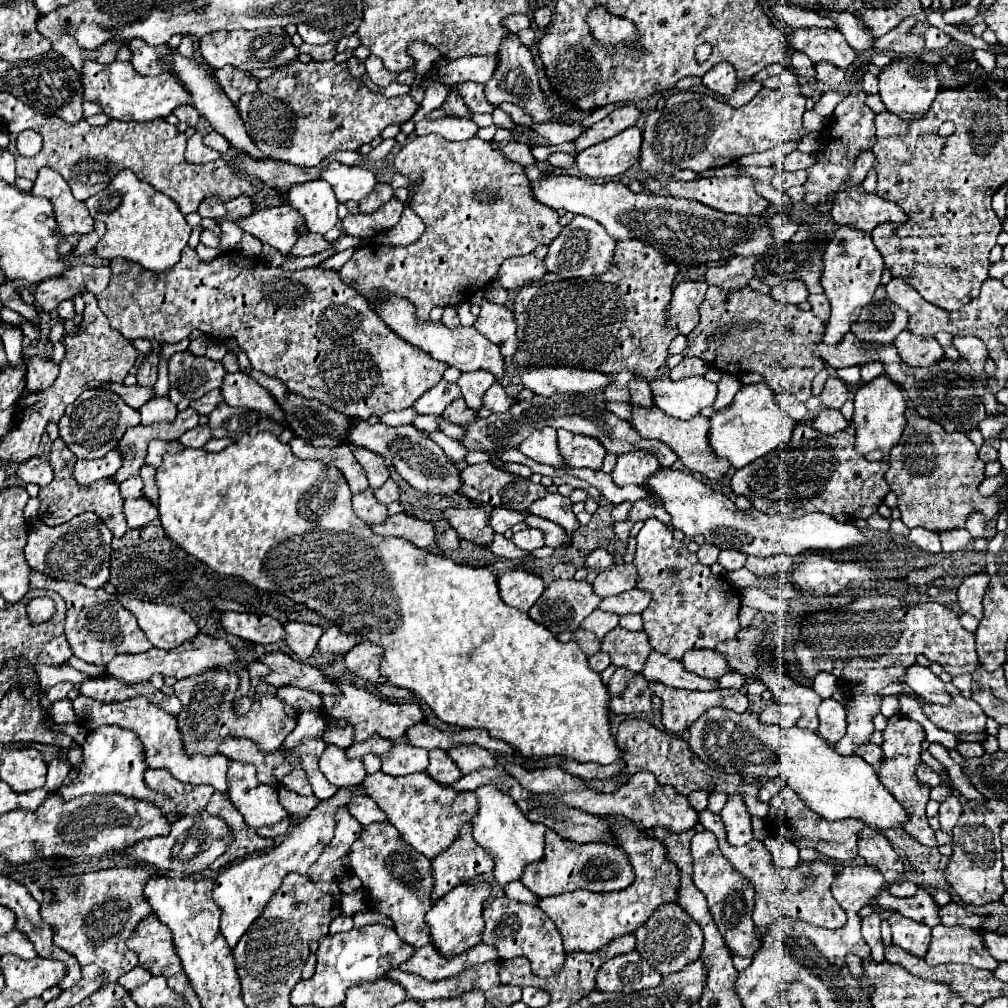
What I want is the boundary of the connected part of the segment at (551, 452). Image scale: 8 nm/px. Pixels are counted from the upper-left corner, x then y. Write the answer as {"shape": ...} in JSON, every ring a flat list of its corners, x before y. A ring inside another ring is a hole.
{"shape":[[540,429,534,431,526,441,520,443,520,451,528,457,532,457,536,463,550,465,554,469,568,469,564,463,560,451,558,451,558,441,556,441,556,431,554,429]]}

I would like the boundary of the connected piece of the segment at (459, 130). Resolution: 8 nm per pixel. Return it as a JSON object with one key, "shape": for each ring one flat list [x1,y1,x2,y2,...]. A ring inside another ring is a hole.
{"shape":[[444,117,439,119,422,119,416,123,416,135,438,133,448,141,464,141,472,139,478,131,478,125,468,118]]}

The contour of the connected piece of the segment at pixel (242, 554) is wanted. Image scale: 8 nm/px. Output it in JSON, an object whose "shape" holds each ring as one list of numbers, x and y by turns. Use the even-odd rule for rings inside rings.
{"shape":[[262,431,256,437,244,435,230,447,226,447,220,453,210,453,206,449,184,449,182,453,166,453,162,465,158,467,158,485,160,485,160,521,166,531,166,535,176,541,186,553,200,557,202,563,206,563,210,569,222,573,222,575,234,575,242,577,244,581,256,585,258,589,264,591,276,591,286,597,290,597,296,603,306,605,308,609,320,613,326,617,330,623,338,625,346,633,354,633,358,637,364,637,380,647,384,647,384,657,382,657,382,673,388,677,388,683,396,687,410,689,412,693,418,693,426,705,438,715,440,721,462,727,462,729,486,729,490,737,500,739,508,745,512,745,522,759,532,761,526,765,526,769,546,769,546,763,536,763,544,761,548,757,564,757,570,761,578,763,600,763,600,765,610,765,616,759,622,757,622,749,616,743,614,733,610,731,610,717,608,717,608,703,610,703,610,693,608,687,600,681,600,673,592,671,588,667,588,659,582,653,578,643,560,643,546,627,540,623,532,621,528,613,522,613,514,607,508,607,498,593,496,585,496,575,488,569,474,569,466,565,458,565,448,557,434,555,430,551,414,547,410,541,402,537,382,537,370,531,370,527,356,517,352,511,352,493,350,487,344,479,344,475,336,467,326,467,324,463,318,461,302,461,292,455,290,447,282,441,278,441,276,435],[374,579,390,579,390,591,382,589,382,585,374,587]]}

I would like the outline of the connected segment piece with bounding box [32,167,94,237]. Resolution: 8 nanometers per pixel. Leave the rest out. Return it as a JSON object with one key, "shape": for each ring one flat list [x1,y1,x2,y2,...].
{"shape":[[42,167,34,181,32,195,46,197,52,203,58,235,64,235,64,237,74,233,84,235,94,229,94,219,90,217,90,213,86,213,88,211,86,205,72,197,70,187,60,173,48,167]]}

